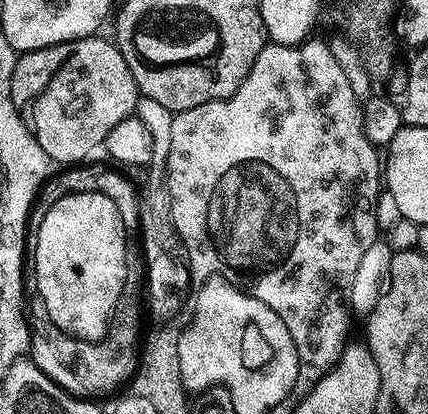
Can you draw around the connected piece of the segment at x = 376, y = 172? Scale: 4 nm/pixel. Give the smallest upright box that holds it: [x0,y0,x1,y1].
[166,38,384,398]

